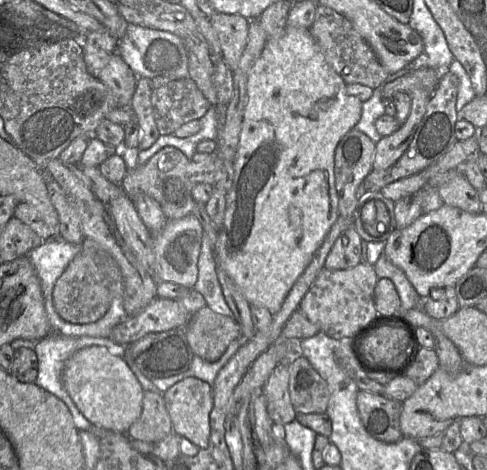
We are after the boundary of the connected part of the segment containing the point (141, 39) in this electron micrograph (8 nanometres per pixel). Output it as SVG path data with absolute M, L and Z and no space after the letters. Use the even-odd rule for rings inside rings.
M128 24L125 35L119 40L116 53L138 77L152 79L167 76L177 80L188 76L188 55L183 41L168 31Z

